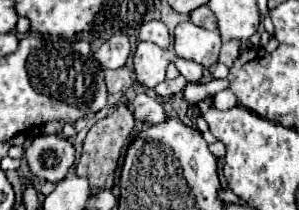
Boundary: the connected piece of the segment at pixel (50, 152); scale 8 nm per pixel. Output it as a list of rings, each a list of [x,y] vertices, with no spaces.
[[[36,135],[26,149],[34,177],[58,183],[74,165],[74,145],[62,135]]]

